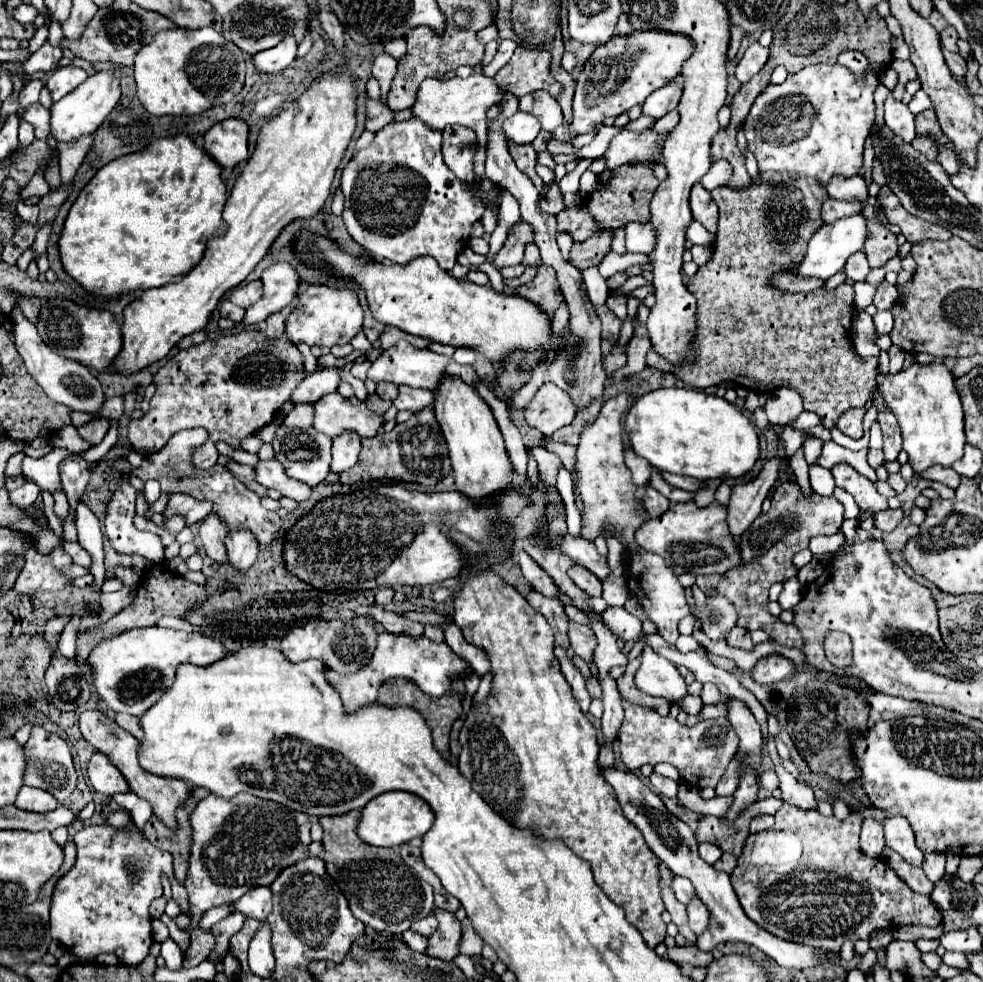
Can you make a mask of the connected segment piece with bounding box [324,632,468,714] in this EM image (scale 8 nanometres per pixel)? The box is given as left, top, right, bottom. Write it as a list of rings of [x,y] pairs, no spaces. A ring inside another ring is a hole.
[[[384,632],[378,636],[376,650],[374,650],[370,662],[366,664],[366,668],[360,668],[358,672],[352,672],[352,674],[340,674],[340,672],[334,672],[332,668],[324,666],[324,676],[326,676],[326,680],[330,680],[330,684],[334,684],[334,690],[340,692],[344,712],[354,714],[358,708],[376,702],[378,688],[388,678],[412,680],[424,694],[438,698],[446,690],[450,690],[452,674],[460,676],[460,674],[464,674],[466,668],[468,668],[468,662],[464,658],[456,656],[454,650],[446,642],[436,644],[436,642],[428,640],[426,636],[412,638],[408,634]]]

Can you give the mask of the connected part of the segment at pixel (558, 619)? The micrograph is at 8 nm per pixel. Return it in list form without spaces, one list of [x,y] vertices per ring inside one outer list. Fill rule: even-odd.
[[[536,590],[528,592],[526,600],[544,616],[548,624],[552,627],[556,639],[554,640],[554,646],[556,648],[566,648],[569,642],[567,635],[569,619],[565,613],[565,609],[562,608],[562,604],[558,600],[542,596]]]

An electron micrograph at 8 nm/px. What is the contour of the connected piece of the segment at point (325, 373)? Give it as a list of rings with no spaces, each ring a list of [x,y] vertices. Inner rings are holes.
[[[322,368],[322,370],[316,370],[314,374],[306,376],[302,380],[302,384],[292,392],[290,400],[294,404],[300,404],[300,402],[316,402],[318,398],[322,398],[324,394],[330,394],[330,392],[336,392],[340,384],[340,368]]]

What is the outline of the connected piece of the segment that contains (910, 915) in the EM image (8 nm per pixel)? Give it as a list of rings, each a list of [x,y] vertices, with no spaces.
[[[782,804],[782,808],[776,812],[776,824],[772,828],[748,836],[746,846],[742,850],[742,856],[738,858],[738,866],[730,874],[734,892],[740,900],[746,916],[750,916],[750,920],[754,920],[760,928],[766,928],[768,932],[774,932],[774,936],[778,936],[782,940],[794,940],[796,944],[814,944],[814,948],[826,948],[826,952],[838,952],[840,946],[846,940],[852,940],[852,942],[870,940],[870,936],[876,930],[894,930],[894,928],[900,928],[900,926],[938,926],[940,920],[942,920],[942,914],[938,912],[938,908],[934,906],[930,896],[914,892],[904,880],[898,878],[898,874],[888,866],[888,862],[884,858],[864,856],[864,852],[858,846],[858,834],[860,834],[862,820],[864,820],[864,814],[860,810],[850,812],[848,818],[844,818],[844,820],[838,820],[836,816],[830,816],[830,818],[822,816],[818,810],[802,810],[802,808],[796,808],[792,804]]]

